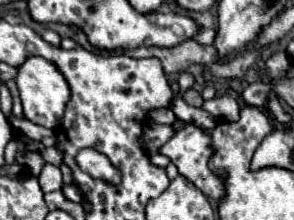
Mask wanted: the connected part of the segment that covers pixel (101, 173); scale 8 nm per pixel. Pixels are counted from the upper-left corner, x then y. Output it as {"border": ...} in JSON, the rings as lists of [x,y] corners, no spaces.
{"border":[[[83,148],[77,152],[75,160],[77,160],[77,166],[91,178],[99,178],[107,184],[121,184],[119,168],[115,168],[111,164],[111,160],[107,156],[103,156],[101,152],[97,152],[93,148]]]}

